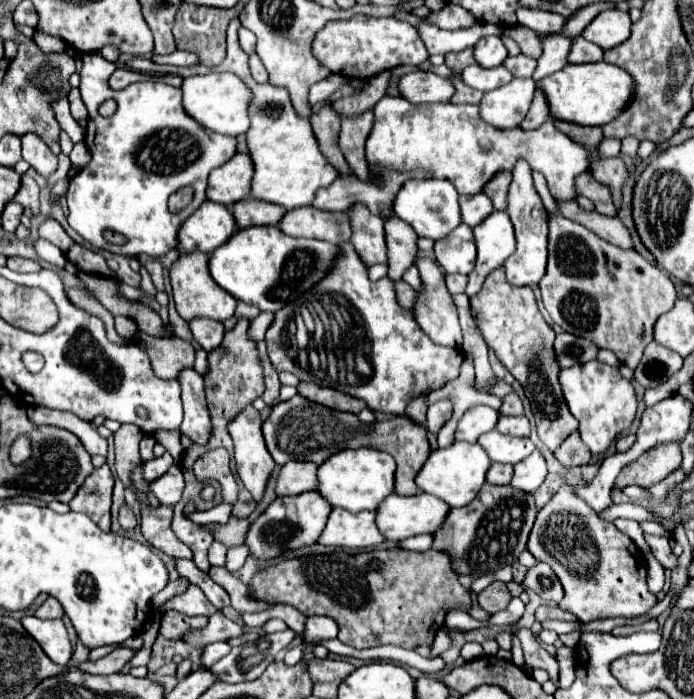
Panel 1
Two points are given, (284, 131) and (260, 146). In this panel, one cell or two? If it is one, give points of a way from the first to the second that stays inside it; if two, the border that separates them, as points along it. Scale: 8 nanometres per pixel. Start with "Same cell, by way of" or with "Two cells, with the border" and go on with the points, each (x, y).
Same cell, by way of (269, 137)

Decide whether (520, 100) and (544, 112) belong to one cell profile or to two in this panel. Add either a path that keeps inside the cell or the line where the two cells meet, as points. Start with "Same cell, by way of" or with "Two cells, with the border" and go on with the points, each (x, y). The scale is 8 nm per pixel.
Two cells, with the border (521, 127), (521, 123), (524, 121), (524, 118), (526, 118), (526, 114), (530, 109), (537, 87)

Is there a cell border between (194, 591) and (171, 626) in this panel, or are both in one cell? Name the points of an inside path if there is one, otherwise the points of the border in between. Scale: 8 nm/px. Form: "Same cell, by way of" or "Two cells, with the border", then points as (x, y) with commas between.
Two cells, with the border (163, 613), (169, 611), (176, 611), (180, 614), (185, 614), (191, 617), (205, 616), (208, 618)

